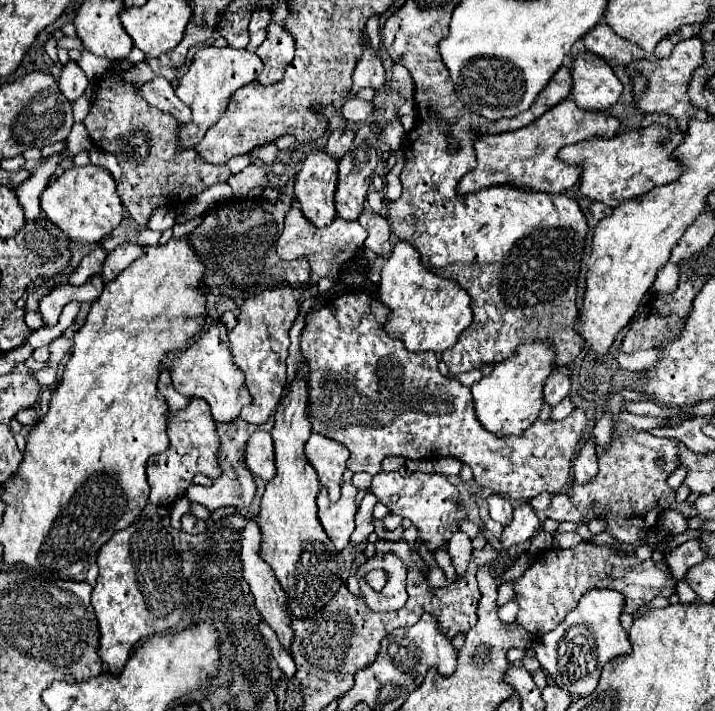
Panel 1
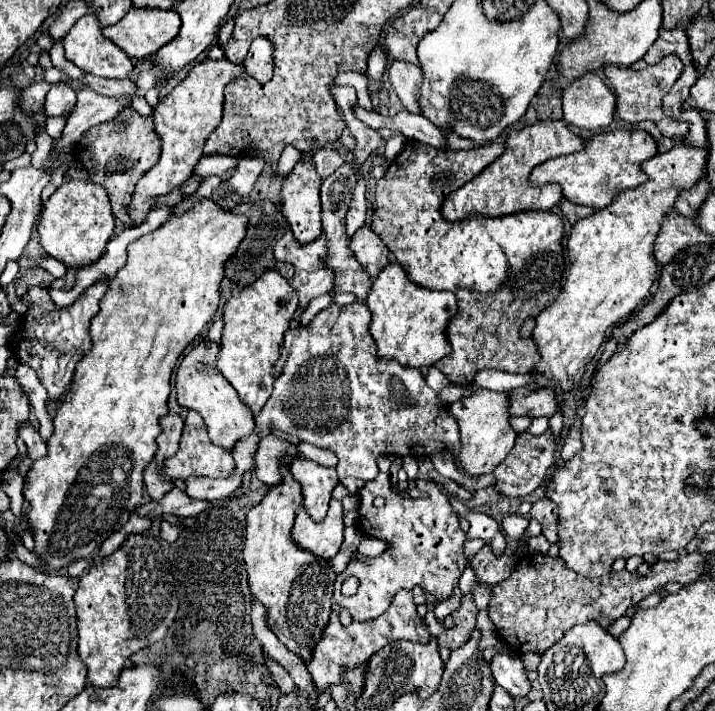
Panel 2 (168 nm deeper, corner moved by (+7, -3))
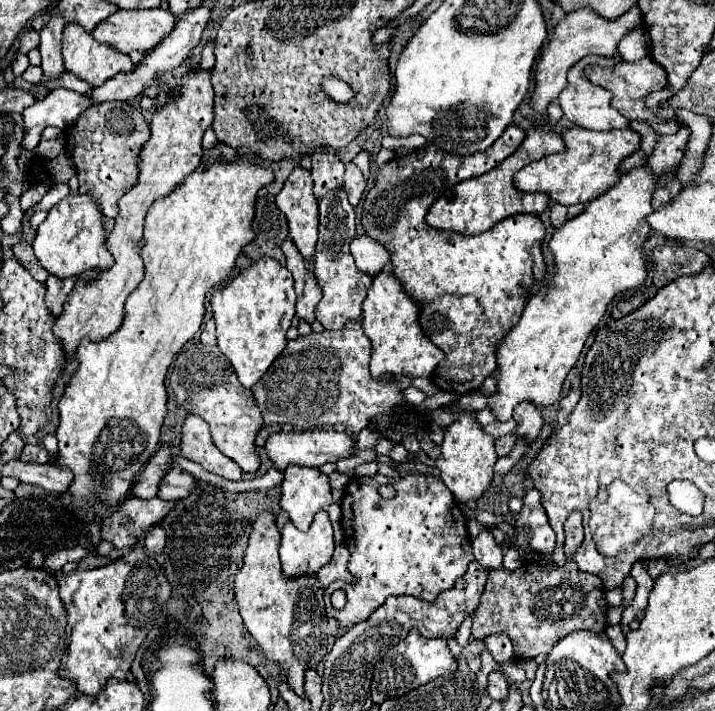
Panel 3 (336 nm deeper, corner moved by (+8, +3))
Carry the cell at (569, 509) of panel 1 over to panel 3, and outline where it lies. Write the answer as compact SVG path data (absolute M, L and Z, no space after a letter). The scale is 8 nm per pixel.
M529 489L523 497L523 509L515 519L515 543L541 553L551 553L555 547L555 533L547 521L547 513L541 505L541 493Z

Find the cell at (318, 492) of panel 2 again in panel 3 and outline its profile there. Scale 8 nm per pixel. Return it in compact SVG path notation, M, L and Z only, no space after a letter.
M289 465L289 469L285 469L285 479L281 483L281 501L279 501L279 505L281 505L283 511L289 513L289 519L301 531L309 529L309 525L313 523L313 517L319 509L325 509L332 522L339 522L341 519L341 507L332 500L329 477L325 473L321 473L319 469L313 469L313 467Z

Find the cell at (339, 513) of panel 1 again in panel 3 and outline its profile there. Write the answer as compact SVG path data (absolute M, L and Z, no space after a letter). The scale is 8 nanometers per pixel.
M321 509L309 531L299 533L299 529L287 521L281 529L281 565L285 577L317 573L333 555L335 539L333 539L333 525L329 513Z

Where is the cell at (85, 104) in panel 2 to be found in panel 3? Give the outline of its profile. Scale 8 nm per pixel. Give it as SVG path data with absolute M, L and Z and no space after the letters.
M199 5L191 11L187 11L175 25L175 29L163 39L159 41L159 45L147 53L143 53L143 59L137 63L137 67L131 71L131 73L119 73L115 75L113 79L109 79L105 85L97 87L91 91L91 101L93 105L99 105L99 103L107 103L107 101L135 101L137 95L143 93L145 87L149 87L151 81L159 79L163 73L179 67L189 55L191 51L199 45L201 41L201 35L203 35L203 29L207 27L207 21L209 21L209 15L211 15L211 7L207 5Z

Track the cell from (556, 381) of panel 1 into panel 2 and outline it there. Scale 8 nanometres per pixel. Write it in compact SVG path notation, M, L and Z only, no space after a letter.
M518 387L518 389L508 391L508 403L510 403L510 415L516 415L516 417L550 419L558 411L556 395L550 389L528 391L526 387Z

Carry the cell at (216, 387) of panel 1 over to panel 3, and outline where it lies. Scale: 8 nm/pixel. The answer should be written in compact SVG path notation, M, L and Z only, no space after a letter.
M203 343L185 347L173 361L171 387L179 405L209 423L213 443L223 455L237 461L237 465L245 473L253 473L259 469L259 455L255 453L255 435L263 423L261 411L257 409L253 393L245 391L239 385L231 363L225 359L219 347L207 347Z

